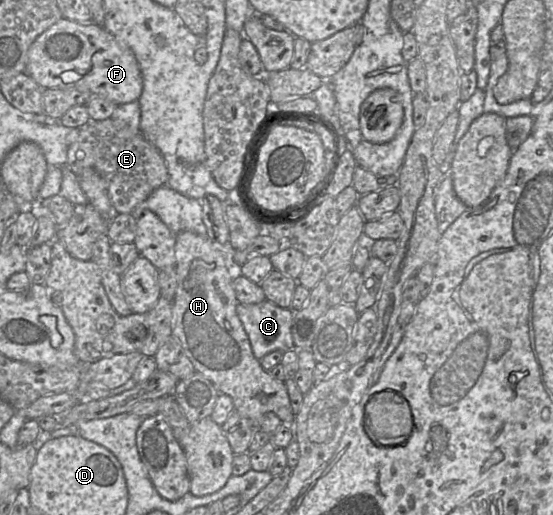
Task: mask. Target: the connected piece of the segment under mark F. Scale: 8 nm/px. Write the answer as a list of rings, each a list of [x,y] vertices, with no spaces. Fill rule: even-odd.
[[[63,17],[31,44],[25,73],[42,89],[76,89],[116,105],[138,101],[143,90],[139,64],[128,47],[101,25],[94,22],[80,24]],[[68,71],[77,72],[81,78],[76,82],[63,82],[60,74]]]

